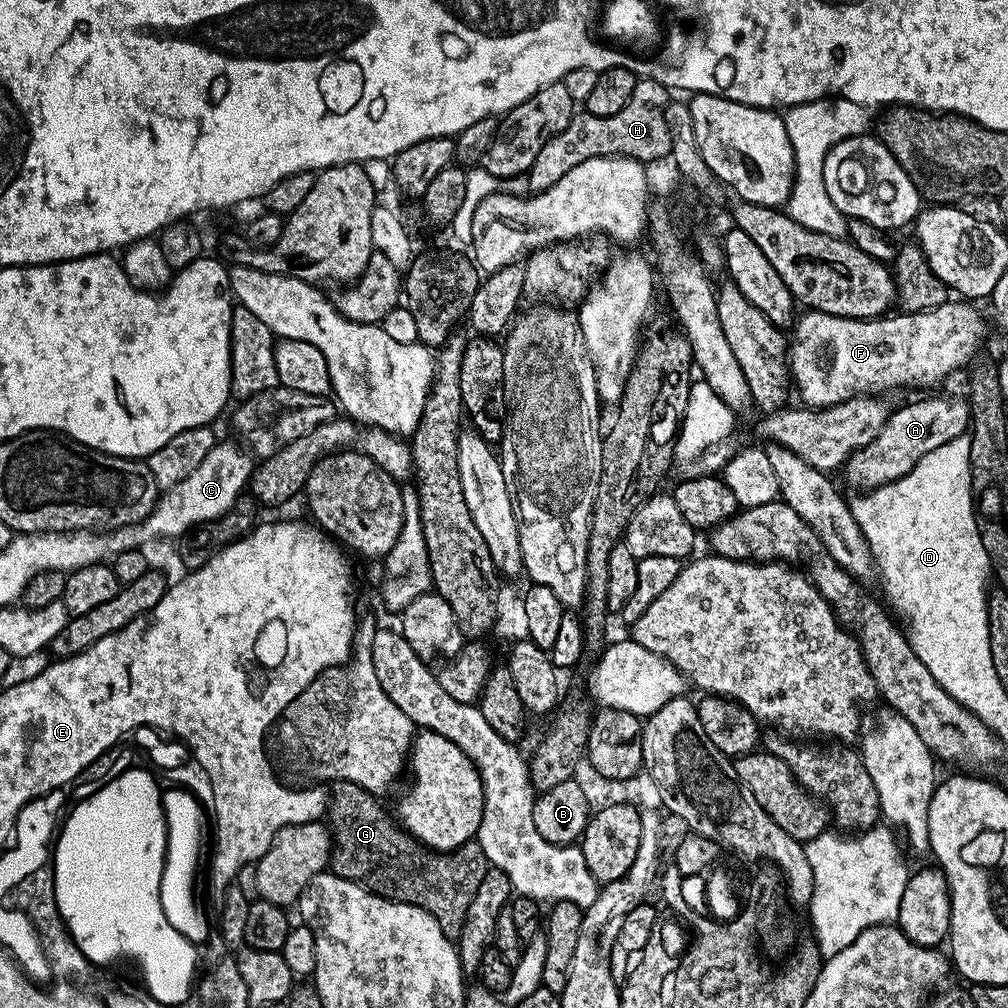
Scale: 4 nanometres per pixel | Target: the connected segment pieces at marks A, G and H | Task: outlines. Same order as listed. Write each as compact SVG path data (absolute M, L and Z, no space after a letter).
M928 396L925 400L916 400L913 404L904 404L889 415L884 428L865 448L859 448L848 459L842 469L842 475L860 490L880 488L884 484L894 482L914 466L930 450L938 450L938 446L946 446L954 438L964 436L970 428L970 405L967 399L956 396Z
M340 778L331 785L326 813L326 820L334 837L331 872L335 876L360 884L384 900L397 900L400 904L413 904L426 910L436 919L438 926L442 926L442 934L446 934L448 940L459 941L462 926L466 926L466 910L470 910L470 902L474 894L478 894L478 885L482 878L486 878L490 867L482 846L476 840L467 840L452 852L433 852L413 836L409 836L393 817L392 821L376 800L379 799L362 786L358 786L355 779Z
M640 78L634 86L634 94L630 94L630 102L626 102L626 106L618 110L618 114L573 115L570 126L554 134L554 138L550 138L546 146L538 150L538 158L534 158L527 173L530 193L541 192L554 186L554 182L558 182L562 174L574 170L574 166L582 166L582 162L590 158L629 156L641 162L649 162L648 160L660 160L663 156L664 159L671 157L672 131L670 126L666 126L666 106L669 102L670 92L663 84Z

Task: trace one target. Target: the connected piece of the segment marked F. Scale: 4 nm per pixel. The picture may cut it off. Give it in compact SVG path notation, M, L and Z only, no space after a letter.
M949 302L932 308L929 312L910 312L907 314L899 314L900 316L892 316L893 314L885 315L883 318L874 320L855 320L854 318L842 318L834 314L822 314L821 312L814 312L811 310L805 311L804 317L797 319L794 324L796 328L796 340L794 336L794 343L790 348L790 375L795 391L800 391L800 396L805 405L811 406L813 409L829 408L835 404L840 404L843 400L849 400L855 396L867 393L869 390L876 390L880 388L900 388L903 384L936 384L939 380L947 378L951 372L956 372L959 368L967 369L969 365L977 359L978 353L976 351L980 348L980 343L984 340L984 320L975 312L973 305L968 302L960 302L964 304L955 304Z

